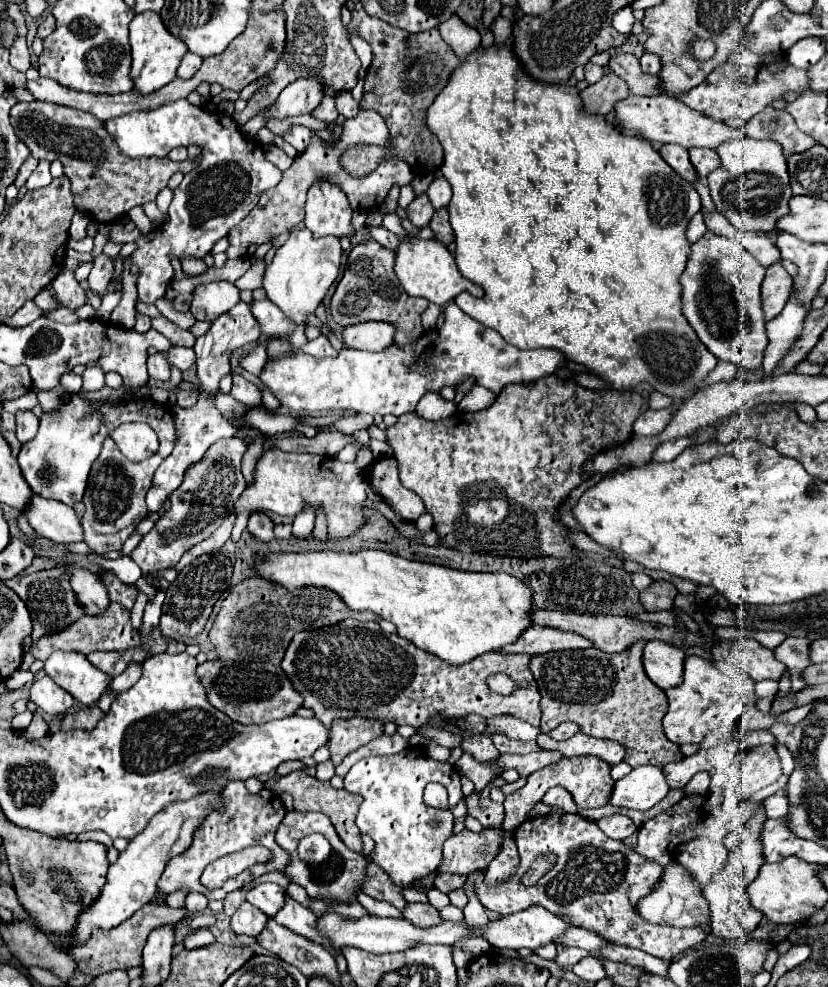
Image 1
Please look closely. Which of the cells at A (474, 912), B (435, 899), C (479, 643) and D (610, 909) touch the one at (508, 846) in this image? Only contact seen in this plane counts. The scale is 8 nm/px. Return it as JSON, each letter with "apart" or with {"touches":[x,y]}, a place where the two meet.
{"A":"apart","B":"apart","C":"apart","D":{"touches":[514,869]}}

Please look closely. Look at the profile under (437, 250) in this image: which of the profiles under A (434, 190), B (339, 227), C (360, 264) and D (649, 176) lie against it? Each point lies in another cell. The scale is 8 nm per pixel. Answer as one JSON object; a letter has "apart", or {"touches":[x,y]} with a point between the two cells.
{"A":"apart","B":"apart","C":{"touches":[401,283]},"D":{"touches":[467,279]}}

